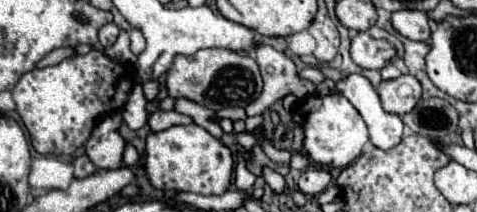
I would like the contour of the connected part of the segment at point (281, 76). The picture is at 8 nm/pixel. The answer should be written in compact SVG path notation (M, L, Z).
M259 44L255 56L261 66L265 88L261 96L245 108L247 116L263 114L275 100L281 100L285 92L293 92L297 98L309 98L315 92L315 84L299 78L293 60L285 52L279 52L267 44Z

